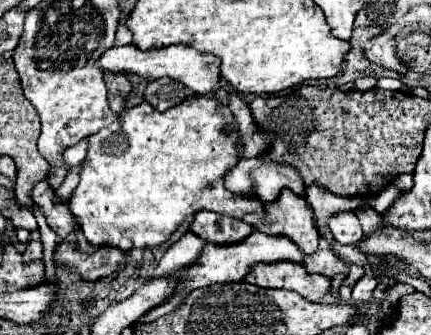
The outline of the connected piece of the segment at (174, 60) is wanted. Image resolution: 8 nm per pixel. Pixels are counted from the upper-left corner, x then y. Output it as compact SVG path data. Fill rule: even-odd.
M136 45L112 47L98 59L98 67L108 69L112 73L136 73L150 81L160 79L160 77L180 79L192 93L200 93L200 95L216 91L218 83L220 83L218 57L214 57L210 53L198 53L196 49L190 49L184 45L170 45L166 49L148 49L148 51L142 51Z

